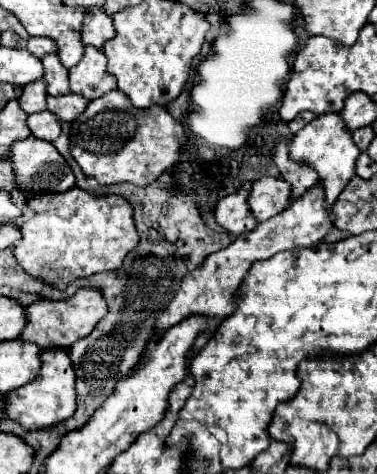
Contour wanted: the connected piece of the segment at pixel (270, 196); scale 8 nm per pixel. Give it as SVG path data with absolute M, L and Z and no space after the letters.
M262 177L254 181L250 191L250 209L256 221L266 221L282 213L290 205L292 187L282 177Z

